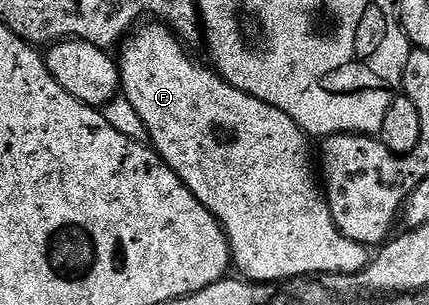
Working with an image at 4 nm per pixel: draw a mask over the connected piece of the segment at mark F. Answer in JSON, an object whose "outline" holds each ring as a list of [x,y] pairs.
{"outline":[[[151,21],[140,26],[138,30],[127,36],[118,52],[120,55],[117,55],[121,95],[122,98],[129,101],[129,105],[133,105],[133,109],[137,109],[137,117],[140,123],[145,125],[150,146],[154,147],[155,152],[163,158],[164,163],[173,169],[173,173],[177,173],[177,177],[181,177],[181,181],[193,193],[193,197],[197,197],[197,201],[201,201],[201,205],[205,205],[205,209],[209,209],[215,215],[215,220],[223,226],[223,232],[227,234],[227,243],[231,246],[231,261],[234,270],[242,278],[250,279],[252,283],[270,283],[272,285],[279,285],[282,279],[295,279],[298,275],[355,275],[358,271],[364,271],[369,262],[368,248],[349,241],[339,232],[337,225],[333,225],[333,217],[329,213],[326,194],[317,182],[316,172],[315,175],[311,172],[313,147],[311,151],[310,145],[307,144],[310,143],[309,137],[297,126],[293,117],[289,117],[285,113],[281,113],[281,109],[273,109],[273,105],[265,105],[265,101],[257,101],[257,97],[229,85],[227,80],[221,78],[210,66],[207,66],[208,68],[202,67],[197,60],[190,59],[186,50],[188,51],[188,48],[184,46],[179,36],[170,27],[158,21]]]}

